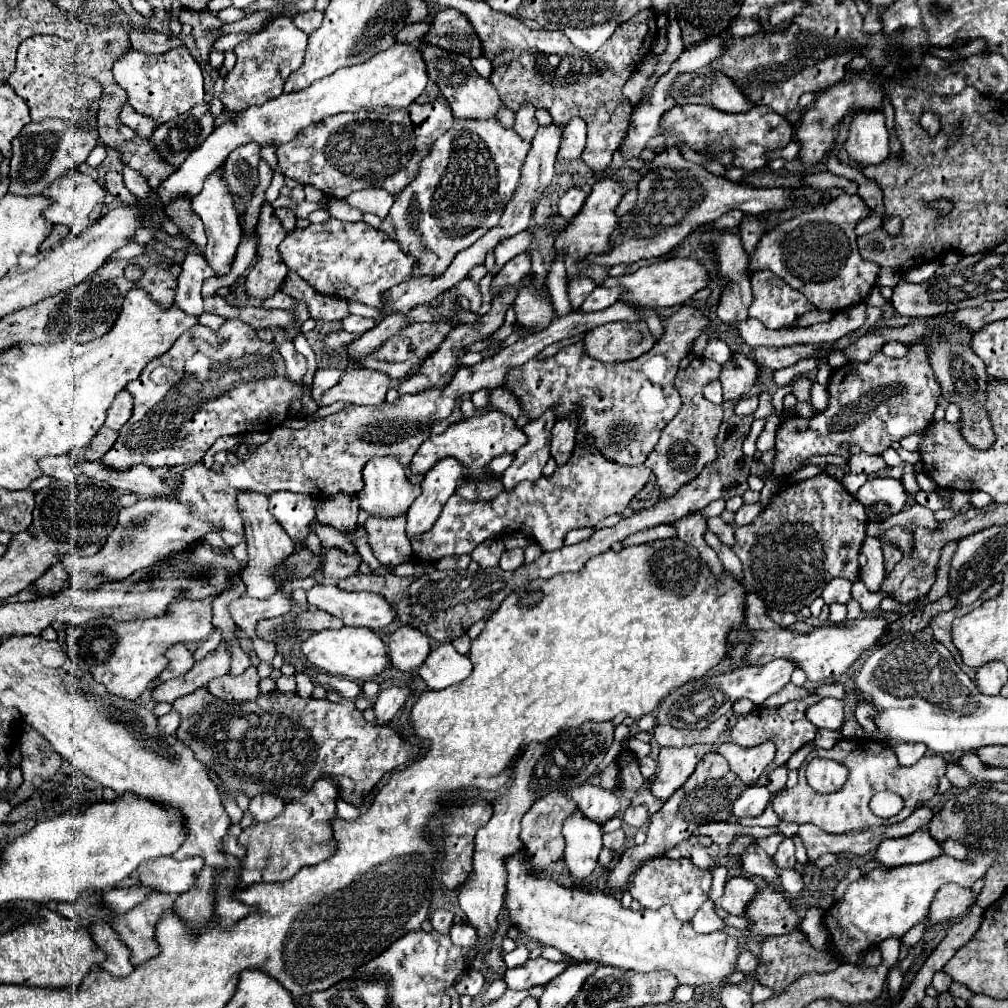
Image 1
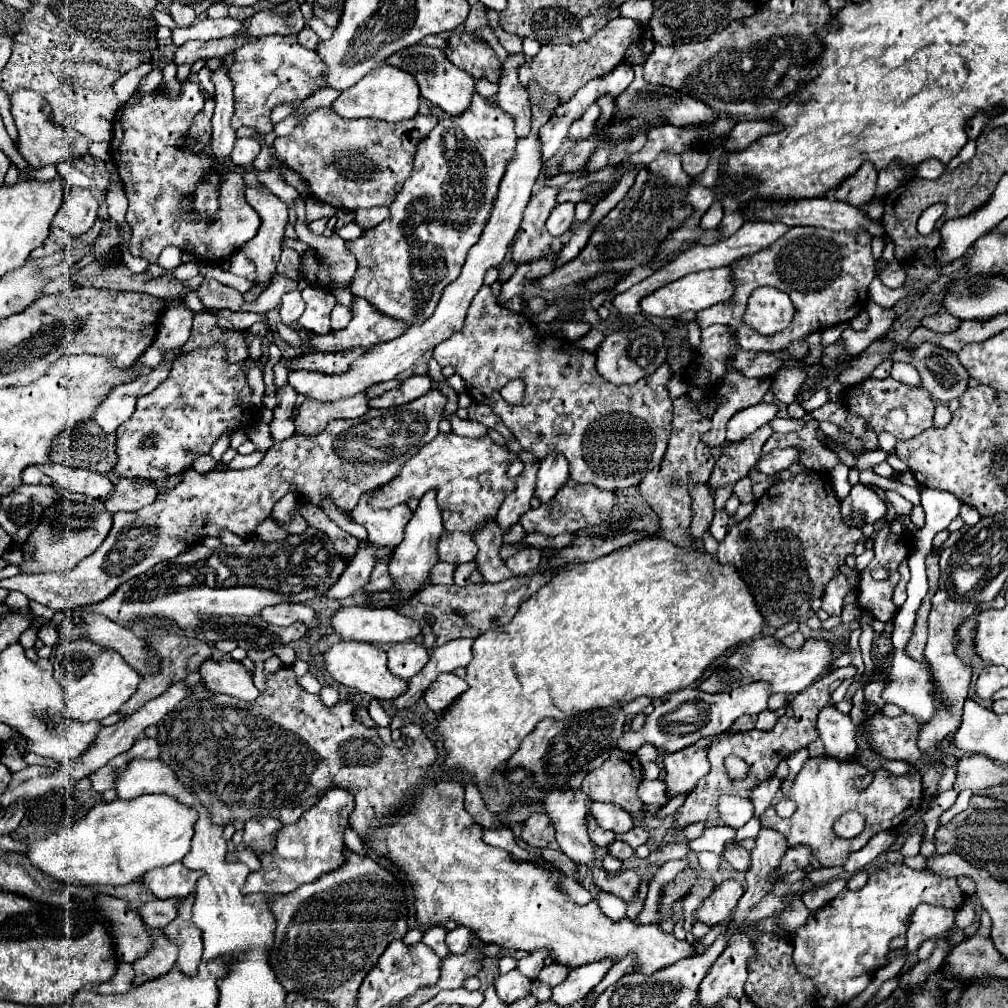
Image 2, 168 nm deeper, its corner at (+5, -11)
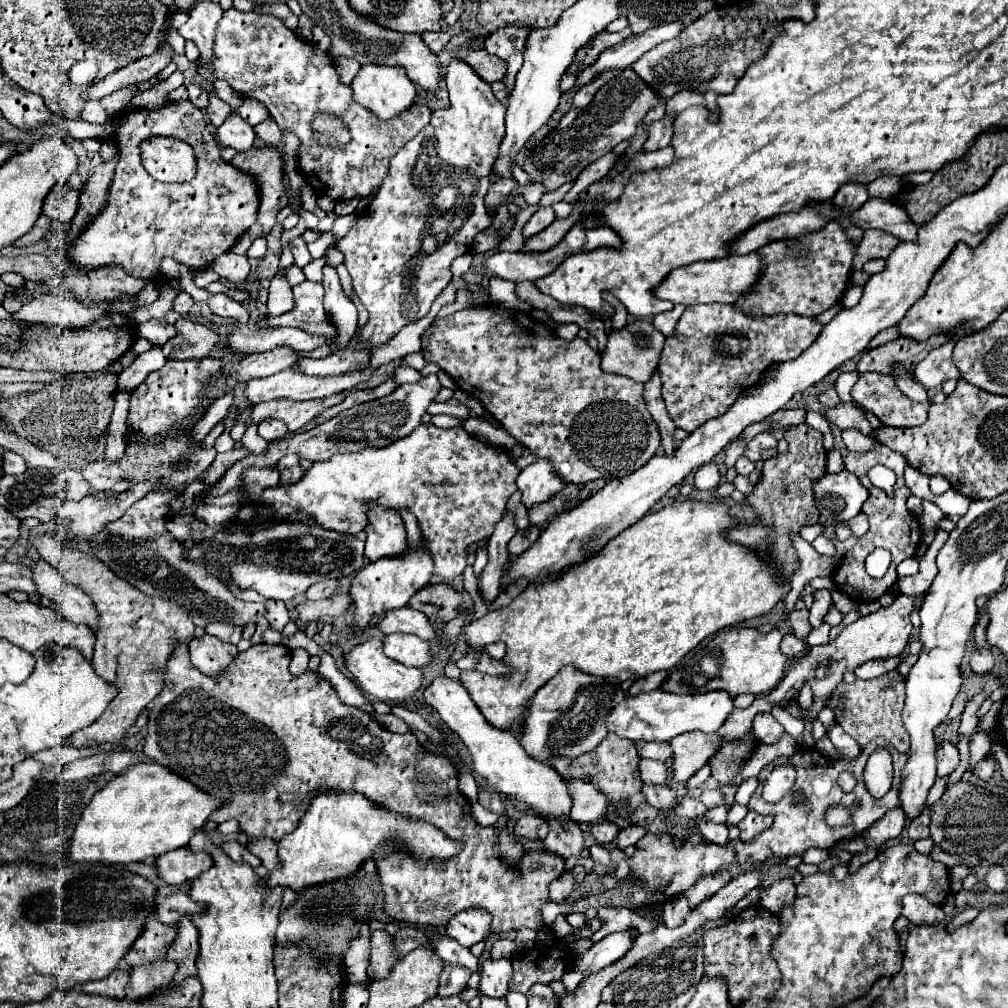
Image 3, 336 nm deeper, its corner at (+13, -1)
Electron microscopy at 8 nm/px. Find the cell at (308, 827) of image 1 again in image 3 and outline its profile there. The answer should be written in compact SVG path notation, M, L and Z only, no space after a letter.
M341 791L341 793L319 793L309 811L299 821L297 829L285 835L279 841L279 863L265 885L281 885L293 891L299 891L305 885L323 883L331 879L341 879L355 873L365 859L371 859L377 845L383 837L395 837L401 841L401 847L407 847L419 859L449 859L461 851L461 843L449 839L441 831L437 831L429 823L411 821L405 815L395 815L385 811L371 801L367 801L361 793Z

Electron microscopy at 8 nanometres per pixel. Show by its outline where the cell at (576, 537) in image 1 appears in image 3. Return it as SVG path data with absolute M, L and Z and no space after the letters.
M483 545L483 547L479 547L479 549L475 551L475 563L473 563L473 571L479 575L479 573L483 571L483 567L487 565L487 561L489 561L489 555L487 555L487 547Z

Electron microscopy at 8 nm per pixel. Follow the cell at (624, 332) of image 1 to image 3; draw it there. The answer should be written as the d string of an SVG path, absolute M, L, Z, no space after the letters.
M637 319L619 331L607 333L607 345L601 353L601 369L605 373L625 375L637 383L647 383L653 371L657 369L663 343L665 343L665 337L647 319Z

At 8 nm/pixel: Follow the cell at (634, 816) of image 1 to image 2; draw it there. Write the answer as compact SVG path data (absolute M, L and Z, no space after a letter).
M593 801L589 811L593 813L593 819L597 821L599 827L609 829L613 833L625 833L629 829L633 829L633 819L627 811L623 811L617 805L611 803L601 803L601 801Z

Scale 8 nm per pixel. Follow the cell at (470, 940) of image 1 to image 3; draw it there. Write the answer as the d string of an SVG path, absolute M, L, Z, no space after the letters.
M465 909L449 919L449 923L445 925L445 931L463 947L471 947L477 941L485 939L485 933L489 933L489 927L491 927L491 921L485 909Z

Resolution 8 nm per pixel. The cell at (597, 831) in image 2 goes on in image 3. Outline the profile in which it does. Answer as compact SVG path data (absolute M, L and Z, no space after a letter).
M601 821L601 823L593 823L591 825L591 835L599 841L599 845L609 845L613 841L613 837L617 835L617 825L609 823L609 821Z

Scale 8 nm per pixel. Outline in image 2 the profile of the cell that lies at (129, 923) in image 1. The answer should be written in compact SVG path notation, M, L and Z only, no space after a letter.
M153 929L151 939L153 939L153 949L149 951L149 957L143 957L133 963L137 985L165 975L177 963L177 945L173 941L169 941L163 935L163 931Z

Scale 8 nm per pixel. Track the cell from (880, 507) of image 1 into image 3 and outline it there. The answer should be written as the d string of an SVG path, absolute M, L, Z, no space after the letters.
M849 471L837 475L827 473L815 483L815 505L821 515L833 521L849 521L859 515L867 495L867 489Z

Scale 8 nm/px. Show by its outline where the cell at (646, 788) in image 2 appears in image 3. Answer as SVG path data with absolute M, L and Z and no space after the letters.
M643 783L641 791L645 793L645 799L649 801L649 805L657 807L663 813L669 813L675 805L677 805L677 797L675 791L669 785L651 785L651 783Z

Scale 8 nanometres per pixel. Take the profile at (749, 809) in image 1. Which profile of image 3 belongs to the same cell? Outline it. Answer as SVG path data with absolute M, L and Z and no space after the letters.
M707 789L707 791L701 793L701 801L707 809L711 809L711 807L717 807L717 805L723 805L725 797L723 797L721 789Z

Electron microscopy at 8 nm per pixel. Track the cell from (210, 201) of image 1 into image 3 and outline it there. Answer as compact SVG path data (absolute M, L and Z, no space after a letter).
M197 3L191 13L189 13L189 21L185 25L181 25L177 31L181 37L193 41L201 53L201 65L197 69L197 73L213 83L215 77L213 77L213 65L211 59L213 59L213 43L215 43L215 29L217 29L217 23L221 21L223 17L223 9L219 7L219 3Z

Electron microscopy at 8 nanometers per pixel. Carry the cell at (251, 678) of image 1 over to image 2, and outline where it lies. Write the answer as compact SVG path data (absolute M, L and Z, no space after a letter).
M207 659L207 663L201 663L199 673L205 679L207 689L213 693L225 693L241 701L255 701L259 695L249 671L241 661Z

